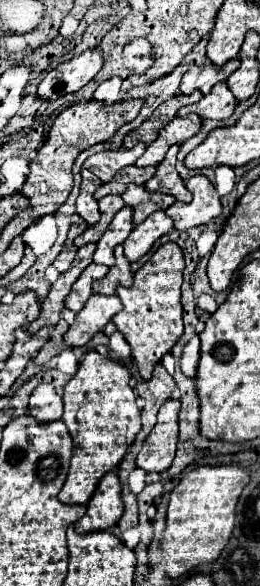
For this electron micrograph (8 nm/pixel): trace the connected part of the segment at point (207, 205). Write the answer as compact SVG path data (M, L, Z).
M194 175L186 181L186 187L194 195L192 203L174 203L166 209L166 215L172 217L174 229L178 231L188 231L192 227L206 225L222 213L220 197L208 177Z

